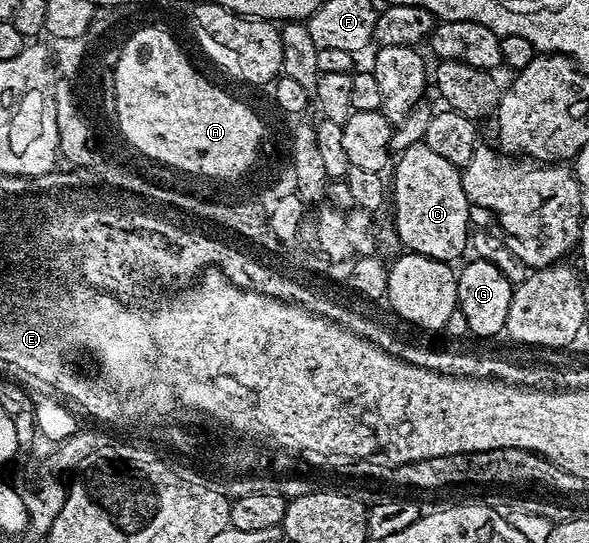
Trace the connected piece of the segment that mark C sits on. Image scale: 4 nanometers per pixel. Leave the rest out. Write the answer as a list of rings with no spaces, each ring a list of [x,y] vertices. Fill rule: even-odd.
[[[413,145],[397,154],[393,166],[392,205],[394,201],[394,229],[405,248],[437,261],[453,262],[462,248],[468,245],[468,230],[472,206],[464,195],[459,166],[436,155],[432,147]]]

